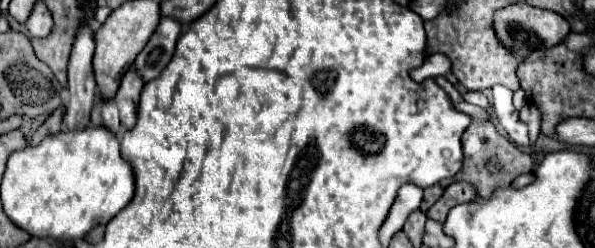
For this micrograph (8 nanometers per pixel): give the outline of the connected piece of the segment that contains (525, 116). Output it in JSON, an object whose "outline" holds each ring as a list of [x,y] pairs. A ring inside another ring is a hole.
{"outline":[[[527,103],[521,111],[519,111],[519,119],[529,127],[529,137],[531,137],[531,143],[537,141],[539,137],[539,127],[541,127],[541,111],[533,105],[533,103]]]}

